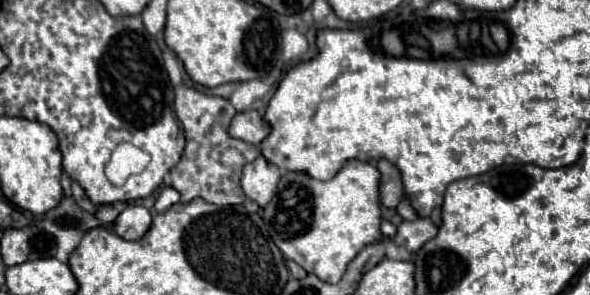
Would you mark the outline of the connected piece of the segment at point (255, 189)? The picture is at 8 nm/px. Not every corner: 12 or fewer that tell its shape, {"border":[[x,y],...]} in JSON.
{"border":[[262,155],[242,171],[246,197],[266,207],[276,193],[280,169]]}

